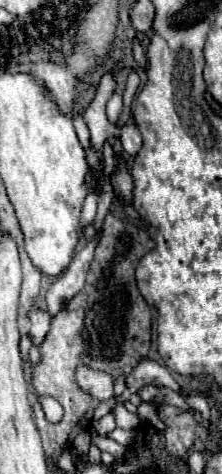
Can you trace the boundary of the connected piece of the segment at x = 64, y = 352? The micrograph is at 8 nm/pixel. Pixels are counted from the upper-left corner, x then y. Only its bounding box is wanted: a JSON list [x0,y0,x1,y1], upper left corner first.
[31,213,153,457]

